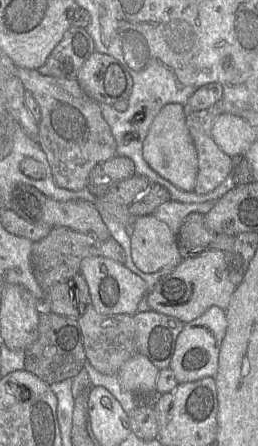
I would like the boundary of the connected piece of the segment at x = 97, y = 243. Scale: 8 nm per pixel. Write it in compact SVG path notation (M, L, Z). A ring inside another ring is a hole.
M57 226L50 229L47 236L35 241L31 250L31 267L35 279L43 290L49 290L55 284L63 282L80 273L82 259L90 256L104 256L124 264L125 252L112 237L100 240L88 234Z

